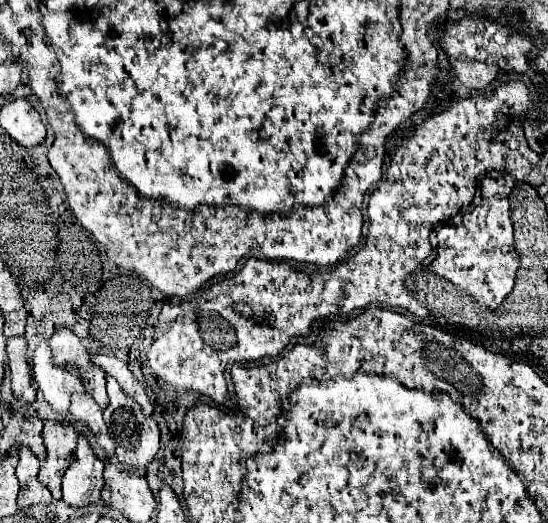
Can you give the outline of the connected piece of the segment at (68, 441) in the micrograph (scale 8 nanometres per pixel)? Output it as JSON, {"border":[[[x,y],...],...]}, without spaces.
{"border":[[[44,421],[44,445],[46,459],[40,463],[40,479],[48,485],[54,499],[62,497],[62,477],[70,465],[72,451],[76,449],[78,431],[72,423],[64,421]]]}

